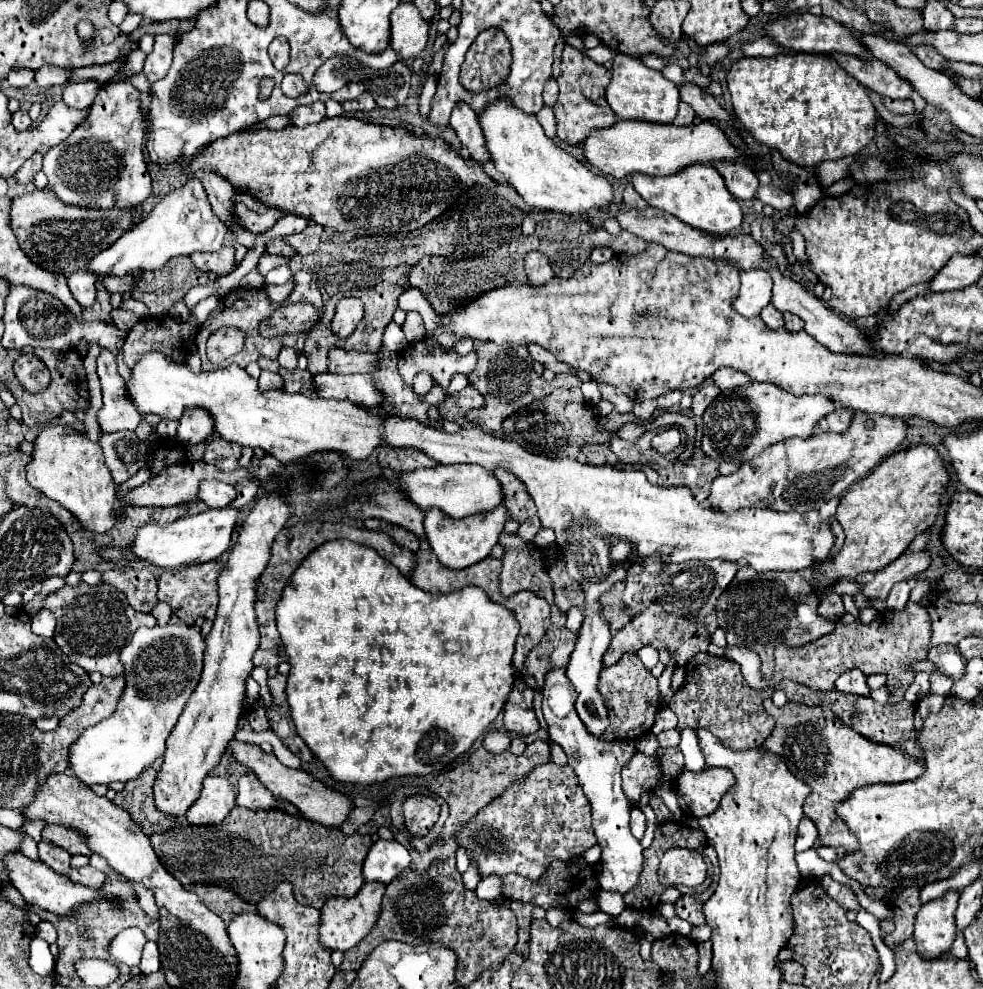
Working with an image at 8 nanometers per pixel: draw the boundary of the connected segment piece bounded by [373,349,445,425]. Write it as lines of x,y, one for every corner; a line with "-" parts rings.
381,349
379,353
379,371
373,373
373,381
381,393
385,393
385,403
391,405
397,413
397,417
417,417
423,425
427,425
425,419
425,403
439,405
445,399
445,391
441,387
433,387
425,395
417,395
409,385
401,381
401,375
397,373
397,353

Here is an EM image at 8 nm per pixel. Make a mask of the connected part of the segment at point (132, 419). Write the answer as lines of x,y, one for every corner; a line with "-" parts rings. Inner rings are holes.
101,349
97,357
97,375
103,387
103,409
97,413
97,421
105,433
135,429
141,423
141,415
125,397
125,383
117,371
117,363
111,351

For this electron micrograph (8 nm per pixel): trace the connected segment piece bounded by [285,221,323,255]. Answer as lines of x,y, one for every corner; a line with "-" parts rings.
311,221
301,233
287,235
285,241
289,241
289,245
291,245
299,255
307,255
307,253
317,251
317,247
319,247
319,239
321,239
321,233
323,233
323,227

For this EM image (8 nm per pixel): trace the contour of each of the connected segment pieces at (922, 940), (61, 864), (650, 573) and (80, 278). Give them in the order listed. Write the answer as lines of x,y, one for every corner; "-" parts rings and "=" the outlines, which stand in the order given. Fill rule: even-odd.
949,891
945,897
921,905
915,919
915,945
917,953
925,959
933,959
949,951
955,941
955,909
959,891
=
39,841
39,859
49,865
53,871
67,875
69,873
69,859
71,855
65,849
55,849
57,845
49,845
49,841
=
657,555
645,557
641,563
635,563
627,569
627,587
625,587
623,603
633,611
633,615
639,615
653,603
655,585
659,583
661,569
663,563
659,561
=
73,271
67,277
69,289
81,307
89,307
95,301
95,281
97,275
91,271

